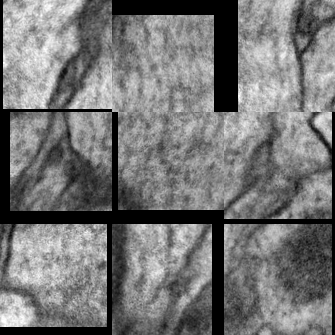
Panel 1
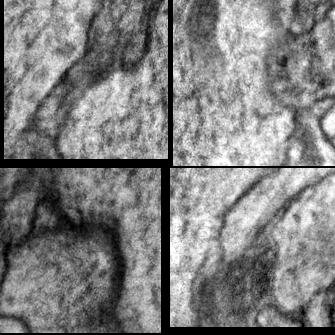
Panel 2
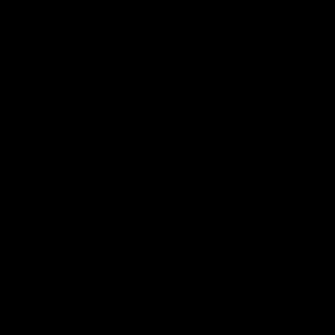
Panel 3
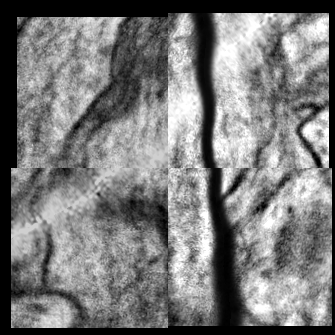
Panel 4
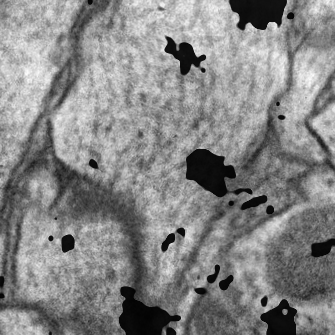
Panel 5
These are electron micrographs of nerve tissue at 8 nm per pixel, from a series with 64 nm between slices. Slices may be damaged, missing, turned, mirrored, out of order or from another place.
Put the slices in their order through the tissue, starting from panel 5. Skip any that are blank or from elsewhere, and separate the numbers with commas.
5, 1, 4, 2

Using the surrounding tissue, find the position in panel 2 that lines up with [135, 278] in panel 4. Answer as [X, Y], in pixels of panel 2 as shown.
[84, 292]

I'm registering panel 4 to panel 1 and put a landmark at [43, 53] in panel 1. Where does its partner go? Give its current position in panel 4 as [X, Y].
[81, 80]

